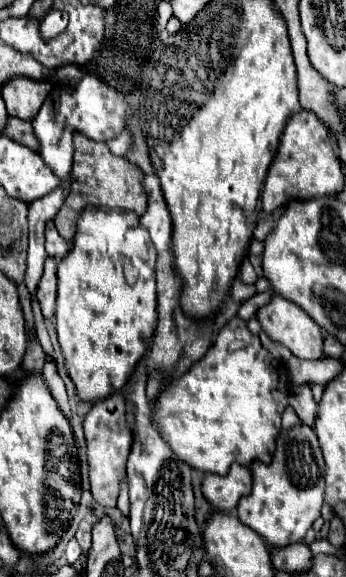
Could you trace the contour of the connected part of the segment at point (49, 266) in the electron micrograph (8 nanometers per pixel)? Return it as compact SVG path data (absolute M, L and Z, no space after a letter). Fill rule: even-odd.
M46 258L44 264L44 274L38 284L36 298L40 303L42 314L45 318L52 318L56 310L56 290L58 290L58 278L56 278L56 260Z

